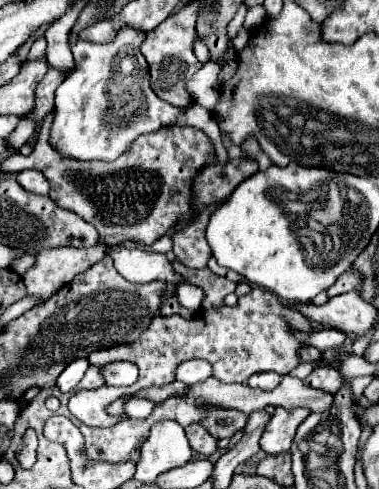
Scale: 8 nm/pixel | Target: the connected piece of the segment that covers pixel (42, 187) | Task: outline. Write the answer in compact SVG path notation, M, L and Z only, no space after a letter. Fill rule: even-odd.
M25 169L25 171L19 171L17 173L17 181L23 189L31 191L31 193L37 193L37 195L49 195L49 183L47 179L43 177L43 173L35 171L35 169Z

